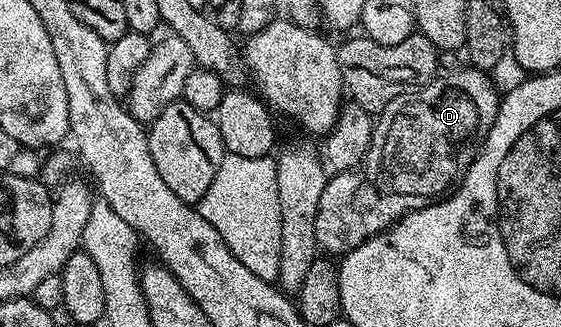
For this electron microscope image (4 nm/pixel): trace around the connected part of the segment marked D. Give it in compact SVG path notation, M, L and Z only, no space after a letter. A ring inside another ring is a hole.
M465 65L462 67L462 71L453 71L450 75L438 74L421 87L411 91L404 91L402 95L390 101L376 116L373 124L371 145L367 149L365 156L361 158L361 164L358 167L354 167L351 171L338 171L332 177L326 178L323 197L319 197L319 209L315 212L315 241L318 248L326 256L344 257L347 252L358 247L363 241L370 239L372 235L379 235L388 231L394 223L398 223L400 219L404 219L412 211L418 211L432 203L442 202L460 184L462 177L467 173L467 169L473 164L473 158L481 150L482 142L489 136L489 130L495 121L499 106L499 91L497 95L492 81L489 80L492 78L486 72L477 71L471 66Z

